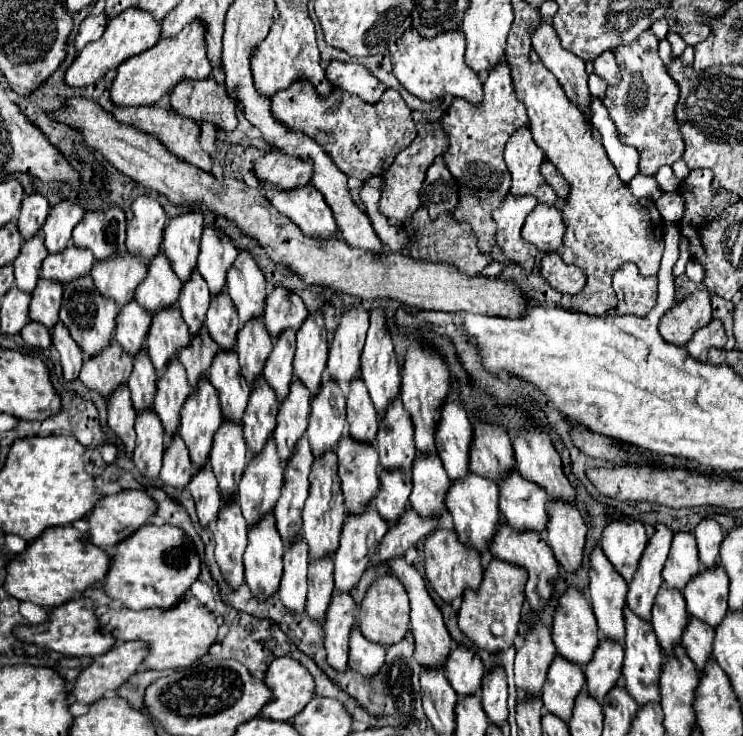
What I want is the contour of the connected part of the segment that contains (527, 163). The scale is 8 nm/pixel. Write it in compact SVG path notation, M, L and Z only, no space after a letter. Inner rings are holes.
M519 129L509 137L505 147L505 163L513 177L511 193L515 195L533 195L541 203L555 203L557 195L553 187L541 177L541 163L545 153L537 147L531 137L531 129Z

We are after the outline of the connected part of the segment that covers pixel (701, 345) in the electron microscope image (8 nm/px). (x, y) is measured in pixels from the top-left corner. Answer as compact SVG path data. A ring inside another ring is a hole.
M713 319L709 325L701 327L693 339L687 343L687 351L691 357L699 359L701 351L703 349L709 349L709 347L723 347L727 341L725 337L725 329L723 329L723 323L719 319Z

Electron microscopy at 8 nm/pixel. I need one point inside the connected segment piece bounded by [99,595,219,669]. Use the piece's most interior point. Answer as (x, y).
(177, 637)

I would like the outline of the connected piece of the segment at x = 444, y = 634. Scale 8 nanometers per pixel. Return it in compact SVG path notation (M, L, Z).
M397 557L397 561L393 561L393 565L389 565L391 573L405 585L405 591L411 599L411 633L415 635L415 659L419 665L423 667L443 667L449 651L451 651L451 637L449 631L443 625L443 617L439 607L435 605L435 601L431 599L425 579L419 575L419 571L415 569L415 565L407 563L403 557Z

